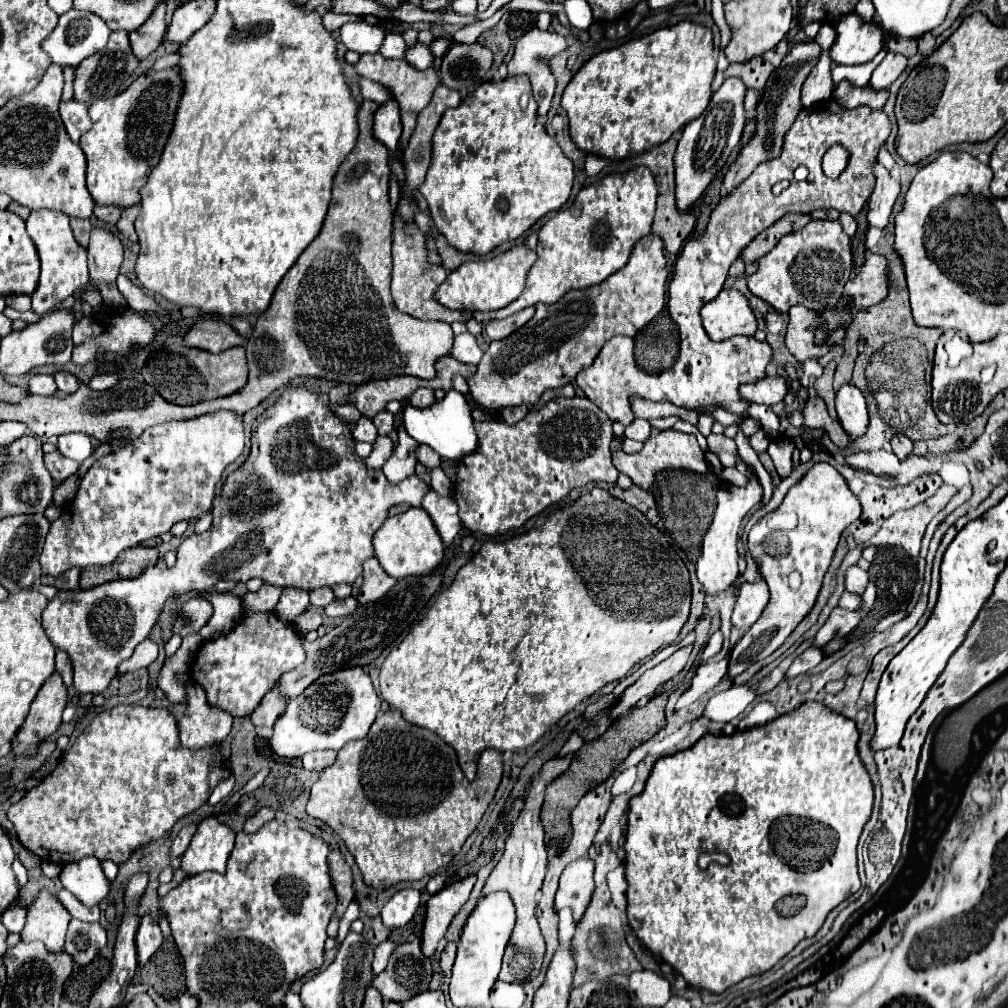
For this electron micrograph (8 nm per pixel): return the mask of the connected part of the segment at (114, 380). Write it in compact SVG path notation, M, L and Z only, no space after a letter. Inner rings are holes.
M112 374L112 375L99 375L94 377L93 379L90 380L88 383L89 388L91 390L107 390L109 388L112 388L119 382L119 377L117 374Z

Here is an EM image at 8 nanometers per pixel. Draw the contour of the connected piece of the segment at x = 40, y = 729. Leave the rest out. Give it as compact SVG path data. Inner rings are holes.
M53 672L53 676L37 692L25 724L21 726L21 732L17 732L17 736L13 738L13 752L33 754L41 740L57 732L61 726L61 714L65 710L65 704L67 688L59 672Z

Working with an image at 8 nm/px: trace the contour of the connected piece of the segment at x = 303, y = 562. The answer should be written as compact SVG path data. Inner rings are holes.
M303 386L299 388L285 388L283 394L267 408L267 412L263 412L253 430L251 430L251 452L247 456L247 460L227 476L223 488L221 488L221 494L215 498L213 502L213 526L209 528L209 532L203 532L201 536L189 536L183 540L183 544L179 546L177 550L177 564L169 570L157 570L157 568L147 568L139 578L127 578L127 580L117 580L117 582L107 582L107 584L101 584L101 586L95 586L95 588L89 588L89 590L71 590L71 592L57 592L57 596L47 604L45 612L43 612L43 628L45 632L49 634L51 642L59 648L59 650L65 650L73 662L73 672L75 672L75 690L79 694L99 694L103 692L109 682L115 678L115 672L117 672L117 666L127 660L135 646L139 642L143 642L151 628L155 626L157 618L159 618L159 612L165 604L165 600L169 596L177 596L177 594L187 594L191 590L211 590L215 586L215 582L219 580L233 580L233 582L247 582L251 578L261 578L265 584L273 584L273 586L279 586L279 588L299 588L299 590L317 590L317 588L323 588L323 586L333 586L333 584L341 584L341 582L347 582L347 584L353 584L355 578L363 572L363 560L365 558L371 558L373 556L373 544L371 544L371 538L373 534L381 527L385 518L387 518L387 512L391 506L397 506L397 504L403 504L407 502L409 506L421 506L421 496L430 490L430 486L427 486L425 482L421 482L419 478L414 474L409 476L407 480L403 480L401 484L392 484L385 477L381 469L367 468L365 460L359 458L355 454L355 440L353 440L353 434L351 434L351 426L347 420L339 418L331 406L329 406L329 396L327 394L317 394L317 392L311 392Z

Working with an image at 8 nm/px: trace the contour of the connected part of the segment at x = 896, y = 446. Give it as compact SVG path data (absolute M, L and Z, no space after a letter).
M895 434L891 438L891 448L899 460L905 460L913 450L913 442L905 434Z

